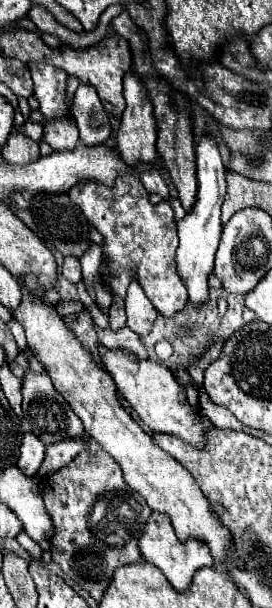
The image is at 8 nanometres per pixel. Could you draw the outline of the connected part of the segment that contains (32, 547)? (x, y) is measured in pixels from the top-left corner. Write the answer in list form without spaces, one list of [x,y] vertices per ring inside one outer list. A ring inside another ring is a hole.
[[[25,532],[23,534],[17,534],[17,542],[35,558],[35,560],[39,560],[41,558],[41,548],[39,548],[39,544],[37,542],[33,542]]]

